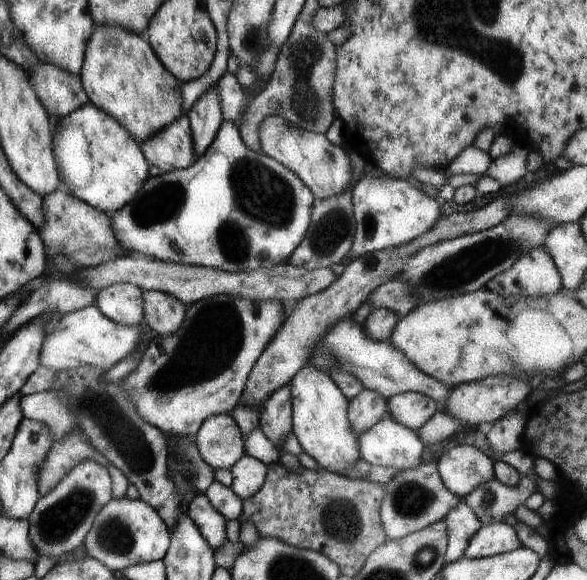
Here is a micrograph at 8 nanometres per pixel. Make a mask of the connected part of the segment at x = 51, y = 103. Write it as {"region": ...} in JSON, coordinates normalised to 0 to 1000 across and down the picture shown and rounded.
{"region":[[[61,112],[44,122],[51,147],[78,197],[106,205],[153,174],[136,129],[89,112]]]}

